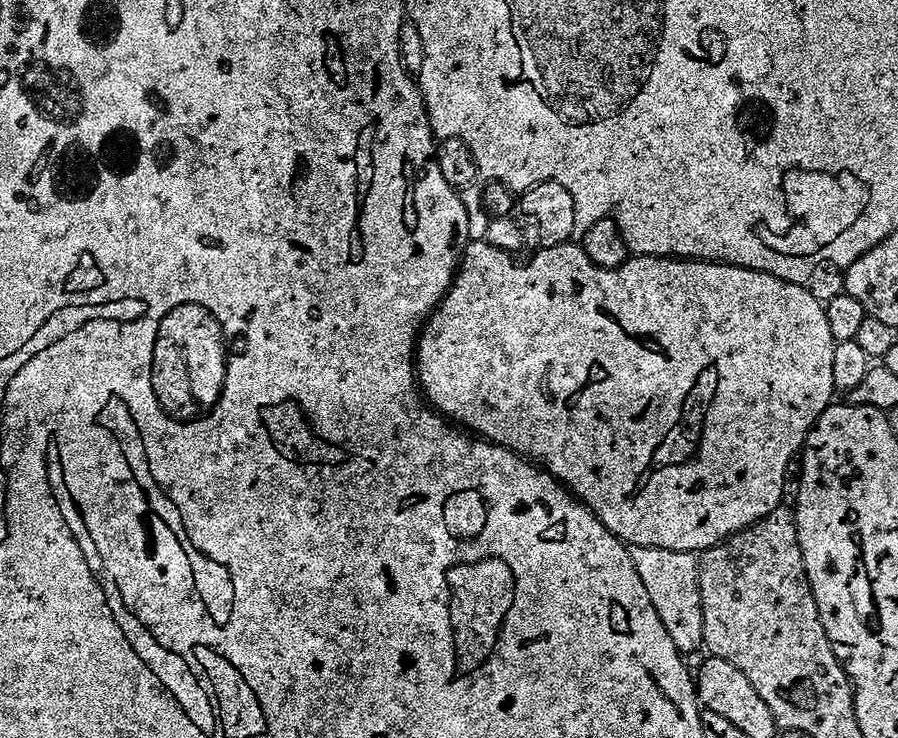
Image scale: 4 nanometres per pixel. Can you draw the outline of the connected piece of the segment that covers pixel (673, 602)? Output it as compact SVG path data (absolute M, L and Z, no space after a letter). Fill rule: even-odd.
M641 548L638 567L647 584L654 606L668 625L668 632L685 653L692 652L706 640L704 603L699 588L701 565L695 555L687 552L667 552L661 548Z

